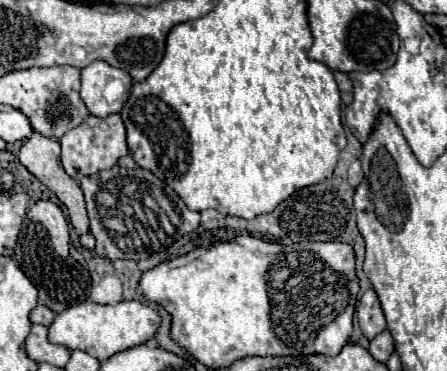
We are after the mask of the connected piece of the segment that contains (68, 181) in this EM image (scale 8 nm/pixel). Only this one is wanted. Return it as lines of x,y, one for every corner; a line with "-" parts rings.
33,133
31,139
27,139
19,151
19,161
21,165
33,173
43,185
47,185
57,197
59,201
69,209
69,219
71,219
71,225
73,229
81,235
81,233
87,233
89,231
89,219
87,219
87,211
85,211
85,201
83,201
83,191
79,187
79,183
75,179
71,179
65,171
63,171
63,165
61,165
61,145
57,139
49,139
49,137
43,137
39,133

